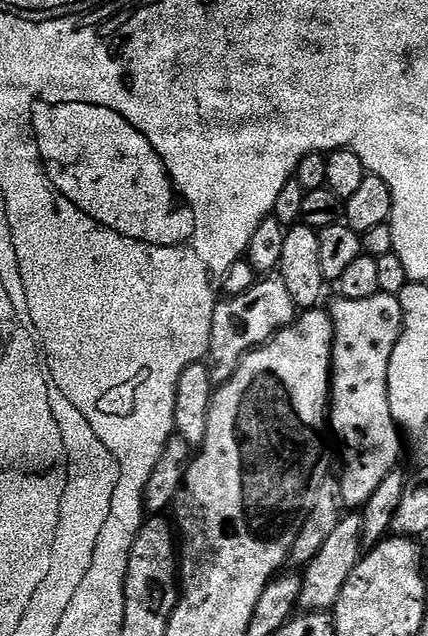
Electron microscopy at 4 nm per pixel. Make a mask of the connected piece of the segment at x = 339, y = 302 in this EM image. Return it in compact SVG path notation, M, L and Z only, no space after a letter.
M393 294L368 296L368 300L348 300L341 296L328 306L328 313L334 325L334 343L330 357L330 409L328 426L342 441L342 501L347 507L361 508L380 488L380 480L390 474L398 464L398 456L404 446L404 438L392 416L388 404L388 364L392 360L392 348L402 335L402 309L400 300Z

